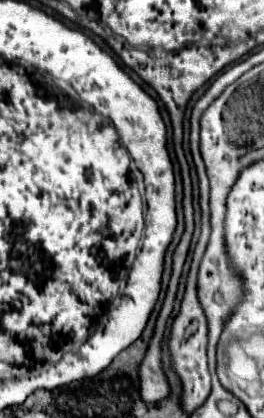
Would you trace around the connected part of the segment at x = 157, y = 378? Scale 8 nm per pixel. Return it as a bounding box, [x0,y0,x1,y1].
[138,352,168,402]

